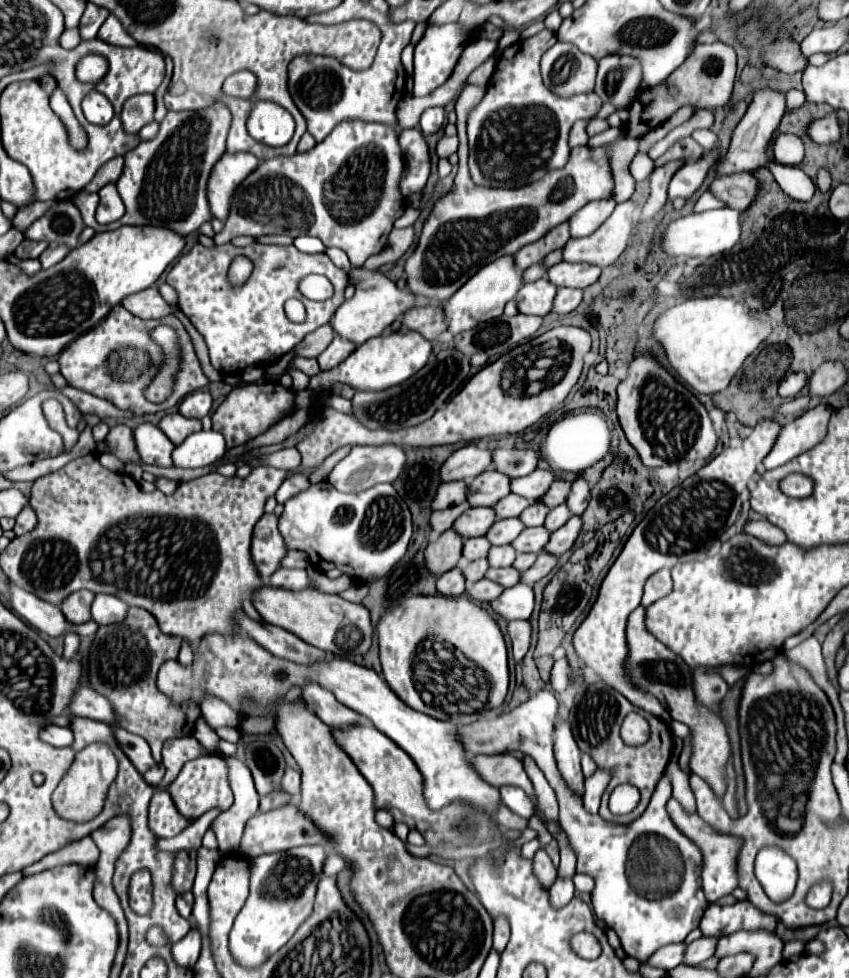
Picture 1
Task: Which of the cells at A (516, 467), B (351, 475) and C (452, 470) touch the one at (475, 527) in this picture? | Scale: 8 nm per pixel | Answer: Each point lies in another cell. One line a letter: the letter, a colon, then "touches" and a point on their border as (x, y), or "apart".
A: apart
B: apart
C: apart

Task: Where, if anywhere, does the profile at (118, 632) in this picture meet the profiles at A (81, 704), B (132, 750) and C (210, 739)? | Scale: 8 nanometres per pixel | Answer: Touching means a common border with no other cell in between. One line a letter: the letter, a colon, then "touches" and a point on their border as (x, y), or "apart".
A: touches (105, 698)
B: touches (143, 738)
C: touches (194, 724)

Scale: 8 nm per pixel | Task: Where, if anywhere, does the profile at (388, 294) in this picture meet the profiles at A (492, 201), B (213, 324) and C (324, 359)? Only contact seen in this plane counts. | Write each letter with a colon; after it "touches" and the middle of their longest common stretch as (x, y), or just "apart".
A: touches (412, 292)
B: touches (335, 310)
C: touches (346, 339)

